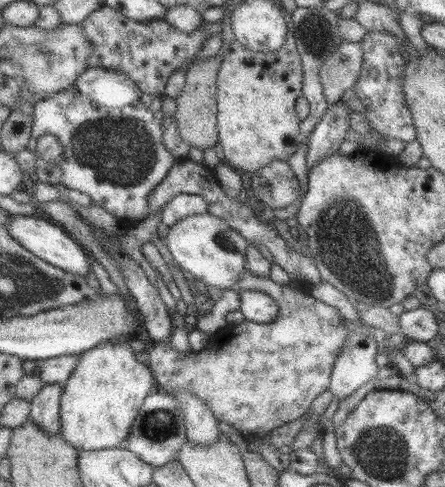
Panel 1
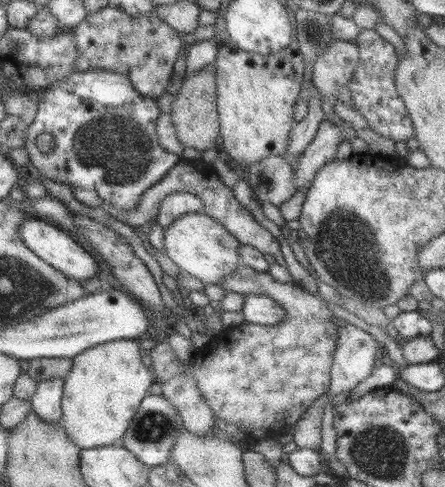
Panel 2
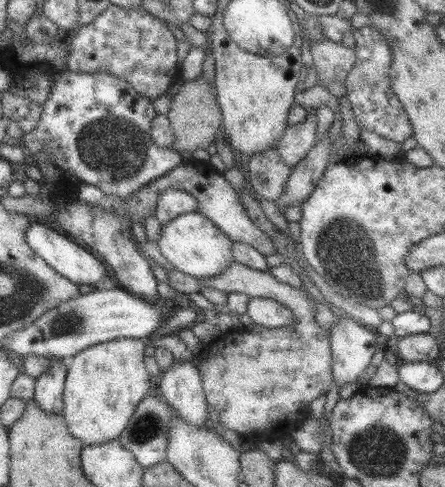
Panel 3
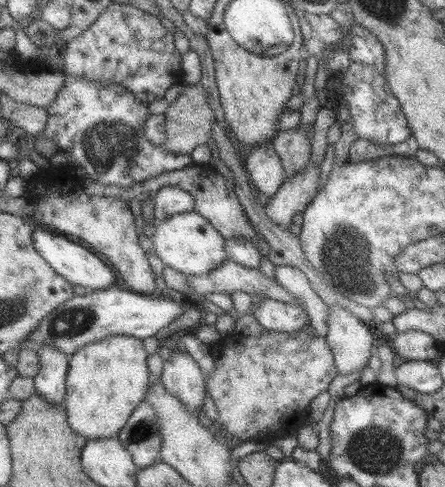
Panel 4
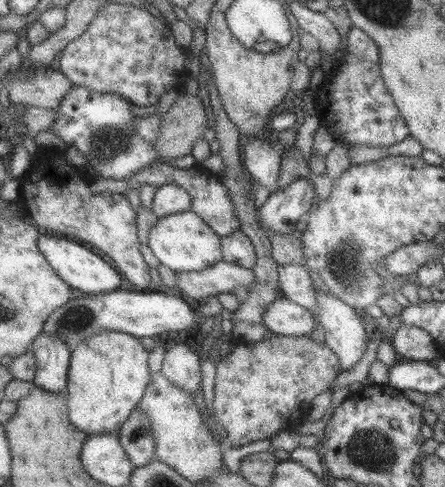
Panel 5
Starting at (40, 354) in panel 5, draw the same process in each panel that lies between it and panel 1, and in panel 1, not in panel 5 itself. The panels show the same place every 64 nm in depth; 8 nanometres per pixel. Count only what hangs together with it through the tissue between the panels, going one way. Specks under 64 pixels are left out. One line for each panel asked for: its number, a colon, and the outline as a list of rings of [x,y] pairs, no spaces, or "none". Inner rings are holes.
1: [[[51,382],[41,386],[41,390],[29,402],[31,404],[29,418],[49,434],[61,432],[61,418],[59,418],[61,394],[63,394],[63,386]]]
2: [[[53,376],[39,380],[37,390],[31,398],[31,412],[49,422],[59,422],[61,420],[61,400],[63,400],[63,376]]]
3: [[[45,356],[45,358],[51,360],[49,370],[45,370],[39,378],[35,378],[33,402],[45,414],[61,414],[69,360],[65,360],[61,356]]]
4: [[[41,346],[39,356],[39,374],[33,376],[35,392],[49,404],[59,404],[65,400],[65,380],[69,370],[69,356],[51,346]]]

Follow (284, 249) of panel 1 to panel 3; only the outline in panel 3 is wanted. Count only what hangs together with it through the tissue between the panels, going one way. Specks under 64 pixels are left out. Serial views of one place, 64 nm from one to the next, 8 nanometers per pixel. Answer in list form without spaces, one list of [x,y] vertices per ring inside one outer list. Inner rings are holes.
[[[183,162],[181,166],[173,168],[171,172],[167,172],[165,176],[159,176],[157,180],[141,186],[133,196],[129,198],[121,198],[121,196],[115,196],[115,194],[105,194],[99,186],[93,186],[93,184],[81,184],[81,190],[79,190],[79,196],[81,200],[85,202],[93,202],[93,204],[101,204],[103,208],[113,208],[115,212],[123,214],[127,220],[131,220],[131,224],[139,230],[141,224],[143,224],[143,218],[153,214],[155,212],[155,202],[159,198],[159,194],[165,190],[165,188],[175,188],[175,190],[185,190],[189,192],[191,196],[195,196],[197,200],[197,206],[199,206],[199,214],[203,214],[205,218],[209,218],[223,234],[227,234],[227,238],[231,242],[243,242],[243,244],[249,244],[253,246],[255,250],[259,250],[261,254],[269,256],[269,254],[275,254],[275,246],[271,242],[269,236],[265,236],[259,228],[253,226],[253,220],[247,216],[241,200],[239,200],[239,194],[237,190],[231,186],[231,182],[221,174],[217,172],[209,162]]]

